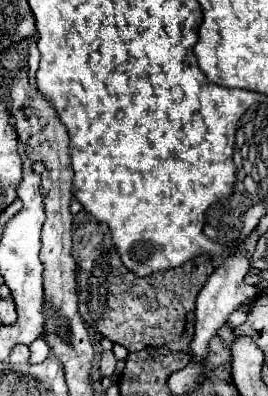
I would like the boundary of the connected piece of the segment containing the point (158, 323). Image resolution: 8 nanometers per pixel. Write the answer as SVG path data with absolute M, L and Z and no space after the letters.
M81 210L73 216L73 258L77 260L79 314L89 328L107 336L111 342L125 346L129 352L139 352L143 342L155 342L155 338L165 338L167 346L177 344L183 346L183 352L191 352L195 298L215 270L209 254L197 256L179 268L141 278L123 266L117 248L113 246L109 226Z

